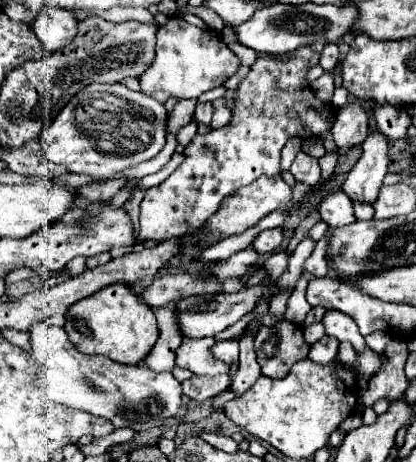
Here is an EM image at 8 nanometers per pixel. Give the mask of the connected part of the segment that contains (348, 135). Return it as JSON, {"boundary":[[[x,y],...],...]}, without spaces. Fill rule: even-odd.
{"boundary":[[[346,105],[338,111],[332,137],[338,149],[350,149],[362,145],[368,135],[368,113],[360,105]]]}

